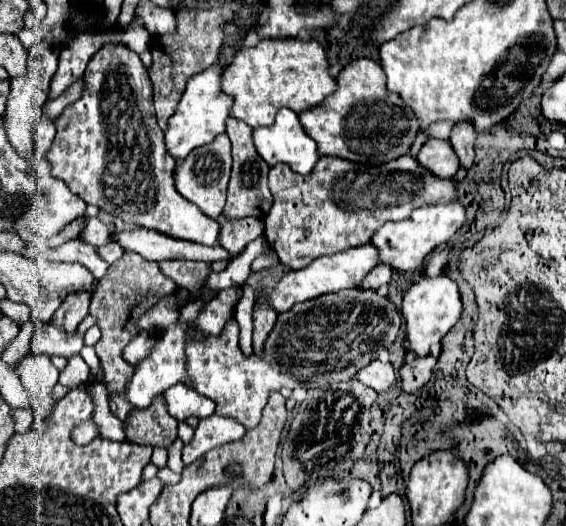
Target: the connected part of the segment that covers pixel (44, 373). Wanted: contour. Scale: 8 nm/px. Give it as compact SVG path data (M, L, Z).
M26 353L16 365L16 373L26 387L34 409L32 429L46 429L46 417L54 407L52 387L58 383L58 369L52 365L48 355Z

